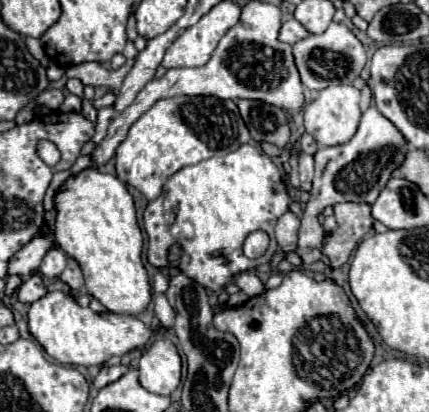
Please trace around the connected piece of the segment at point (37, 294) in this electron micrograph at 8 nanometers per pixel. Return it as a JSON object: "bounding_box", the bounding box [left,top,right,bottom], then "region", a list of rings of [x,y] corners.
{"bounding_box":[17,275,47,303],"region":[[[31,275],[19,289],[17,289],[17,299],[21,303],[33,303],[41,299],[47,293],[47,287],[43,285],[43,279],[39,275]]]}

